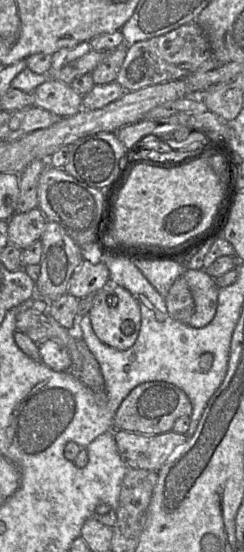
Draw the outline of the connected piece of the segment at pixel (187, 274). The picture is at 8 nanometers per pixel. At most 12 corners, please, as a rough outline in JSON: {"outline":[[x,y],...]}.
{"outline":[[185,269],[194,301],[187,325],[203,328],[215,316],[219,288],[205,270]]}

